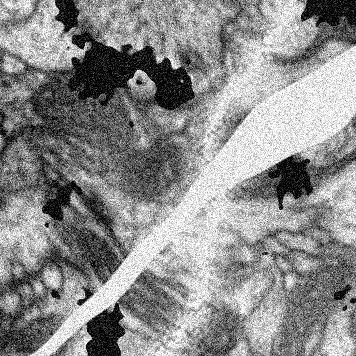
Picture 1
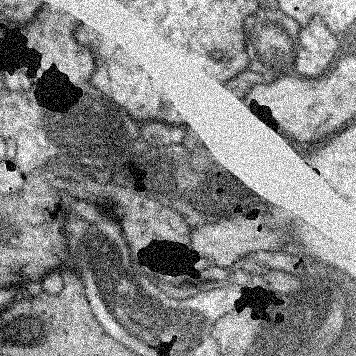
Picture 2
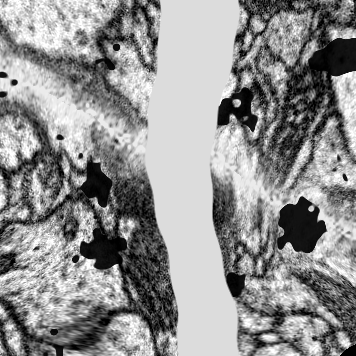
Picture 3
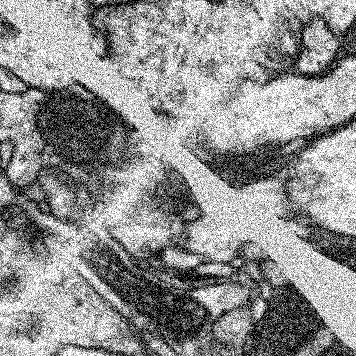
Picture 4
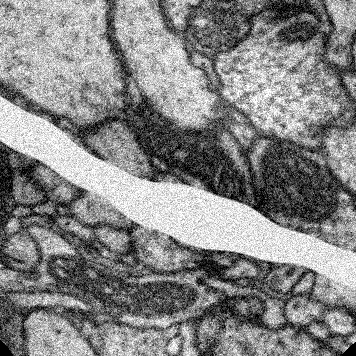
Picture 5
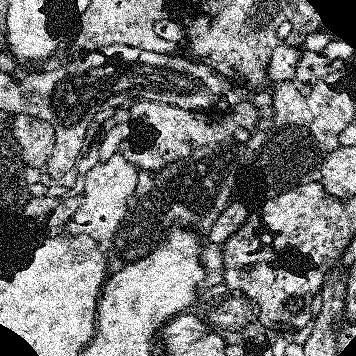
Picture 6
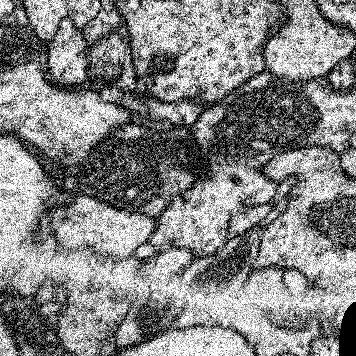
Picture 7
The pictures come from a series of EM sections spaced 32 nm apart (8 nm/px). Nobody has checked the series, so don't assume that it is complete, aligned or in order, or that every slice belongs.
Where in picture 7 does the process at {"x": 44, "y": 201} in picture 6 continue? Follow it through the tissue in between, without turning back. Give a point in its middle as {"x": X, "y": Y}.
{"x": 29, "y": 282}

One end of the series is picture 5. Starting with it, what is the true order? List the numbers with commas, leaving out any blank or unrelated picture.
5, 4, 6, 2, 1, 3, 7

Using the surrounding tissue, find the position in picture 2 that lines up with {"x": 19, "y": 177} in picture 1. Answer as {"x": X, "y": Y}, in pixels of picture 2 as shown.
{"x": 38, "y": 212}

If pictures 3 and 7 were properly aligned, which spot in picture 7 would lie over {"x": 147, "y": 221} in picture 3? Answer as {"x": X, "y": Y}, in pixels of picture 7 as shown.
{"x": 218, "y": 151}

